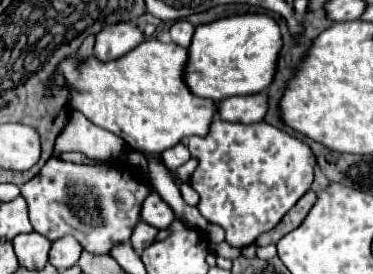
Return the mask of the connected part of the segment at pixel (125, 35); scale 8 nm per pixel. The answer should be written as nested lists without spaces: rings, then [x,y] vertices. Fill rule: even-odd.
[[[128,22],[106,26],[100,34],[96,34],[96,44],[94,44],[94,58],[106,62],[106,60],[116,60],[136,48],[144,40],[142,30],[138,26],[132,26]]]

